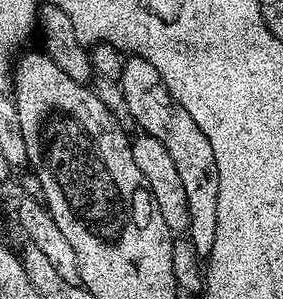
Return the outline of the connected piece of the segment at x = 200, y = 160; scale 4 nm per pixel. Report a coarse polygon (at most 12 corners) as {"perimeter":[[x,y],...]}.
{"perimeter":[[131,55],[120,85],[139,129],[172,154],[188,237],[216,238],[212,160],[194,113],[152,62]]}

